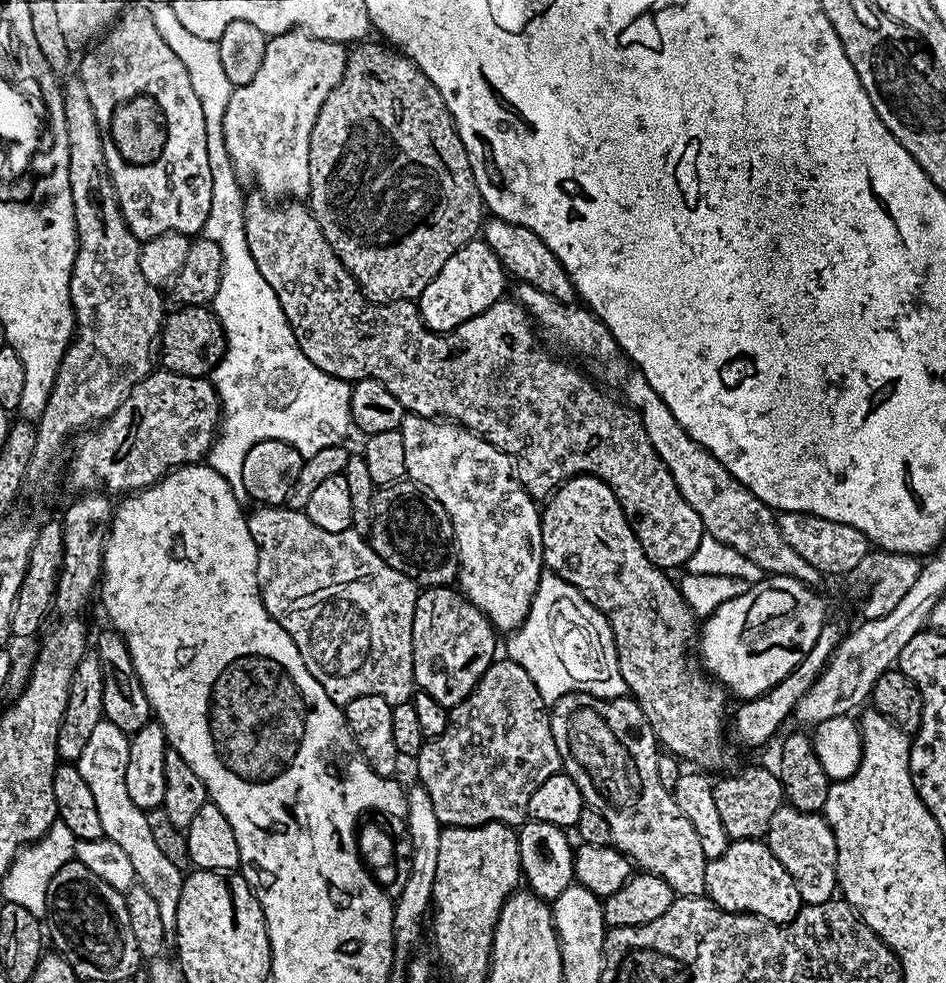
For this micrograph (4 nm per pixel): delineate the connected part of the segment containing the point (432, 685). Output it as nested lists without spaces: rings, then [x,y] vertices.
[[[452,586],[424,588],[416,597],[414,626],[412,627],[412,678],[419,691],[438,698],[438,702],[451,710],[474,690],[474,686],[486,674],[492,661],[497,659],[498,633],[491,622],[465,598],[463,592]]]

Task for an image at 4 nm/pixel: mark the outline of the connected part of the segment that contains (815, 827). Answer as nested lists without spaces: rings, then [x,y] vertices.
[[[787,806],[780,808],[770,821],[766,843],[774,858],[778,858],[790,878],[794,878],[804,904],[821,904],[837,895],[836,839],[823,815],[799,812],[797,808]]]

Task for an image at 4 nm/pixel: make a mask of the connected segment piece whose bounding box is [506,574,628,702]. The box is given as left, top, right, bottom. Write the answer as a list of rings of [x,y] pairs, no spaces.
[[[551,574],[541,575],[540,585],[532,599],[532,608],[528,612],[523,626],[517,628],[515,632],[507,637],[507,659],[518,662],[518,666],[522,666],[522,670],[526,670],[526,674],[530,674],[530,678],[534,678],[534,686],[538,686],[538,694],[542,694],[545,702],[554,702],[571,692],[585,692],[603,700],[613,700],[625,695],[628,692],[628,687],[622,678],[622,670],[618,666],[618,654],[612,637],[612,626],[609,624],[608,619],[602,615],[597,615],[594,620],[594,646],[602,652],[600,656],[604,660],[608,660],[608,666],[606,666],[608,676],[604,680],[594,676],[592,678],[592,688],[584,680],[580,680],[576,676],[570,676],[570,678],[566,676],[562,664],[558,662],[558,658],[560,658],[558,652],[560,652],[560,634],[566,632],[570,626],[564,626],[560,614],[550,612],[550,608],[554,604],[554,598],[558,594],[562,594],[562,600],[566,598],[566,594],[574,594],[574,590],[570,590],[570,582]]]

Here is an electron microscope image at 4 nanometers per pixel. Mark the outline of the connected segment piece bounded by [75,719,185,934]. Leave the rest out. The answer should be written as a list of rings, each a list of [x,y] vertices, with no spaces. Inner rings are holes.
[[[103,719],[98,722],[98,726],[94,726],[75,765],[82,778],[86,778],[86,786],[90,786],[90,791],[94,794],[104,839],[115,842],[130,857],[137,881],[143,888],[150,890],[158,905],[162,923],[169,934],[172,934],[176,930],[178,898],[182,898],[185,873],[178,866],[174,866],[174,862],[170,862],[170,858],[166,858],[162,850],[158,850],[158,842],[154,842],[154,834],[150,830],[148,812],[134,806],[134,801],[130,799],[130,793],[126,790],[126,762],[130,762],[129,733],[118,730],[114,722]]]

